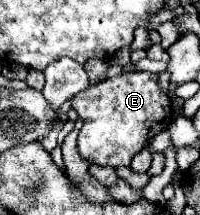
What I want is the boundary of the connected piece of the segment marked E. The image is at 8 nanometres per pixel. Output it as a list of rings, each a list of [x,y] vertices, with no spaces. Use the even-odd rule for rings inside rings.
[[[128,72],[108,78],[72,98],[72,108],[82,120],[78,134],[80,156],[100,166],[130,166],[132,158],[158,132],[166,130],[174,118],[174,110],[166,92],[158,86],[158,76],[150,72]]]

